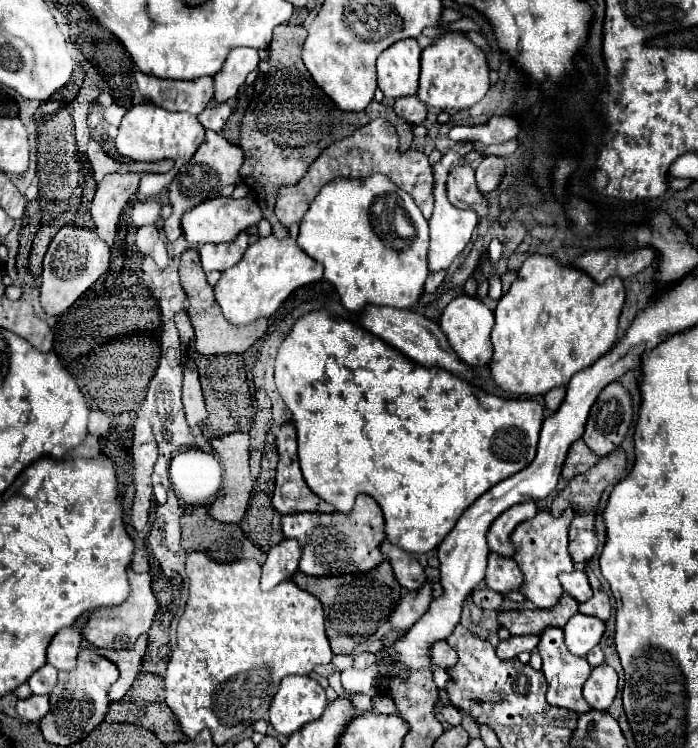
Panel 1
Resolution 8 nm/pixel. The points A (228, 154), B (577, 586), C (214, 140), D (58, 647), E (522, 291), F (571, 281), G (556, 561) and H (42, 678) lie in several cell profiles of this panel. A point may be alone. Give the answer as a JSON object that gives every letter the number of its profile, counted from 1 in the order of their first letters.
{"A":1,"B":2,"C":1,"D":3,"E":4,"F":4,"G":5,"H":6}

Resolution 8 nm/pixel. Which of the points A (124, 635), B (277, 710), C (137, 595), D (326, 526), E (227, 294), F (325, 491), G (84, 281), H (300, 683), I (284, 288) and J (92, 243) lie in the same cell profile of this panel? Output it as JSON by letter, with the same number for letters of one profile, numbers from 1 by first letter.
{"A":1,"B":2,"C":1,"D":3,"E":4,"F":5,"G":6,"H":2,"I":4,"J":6}

